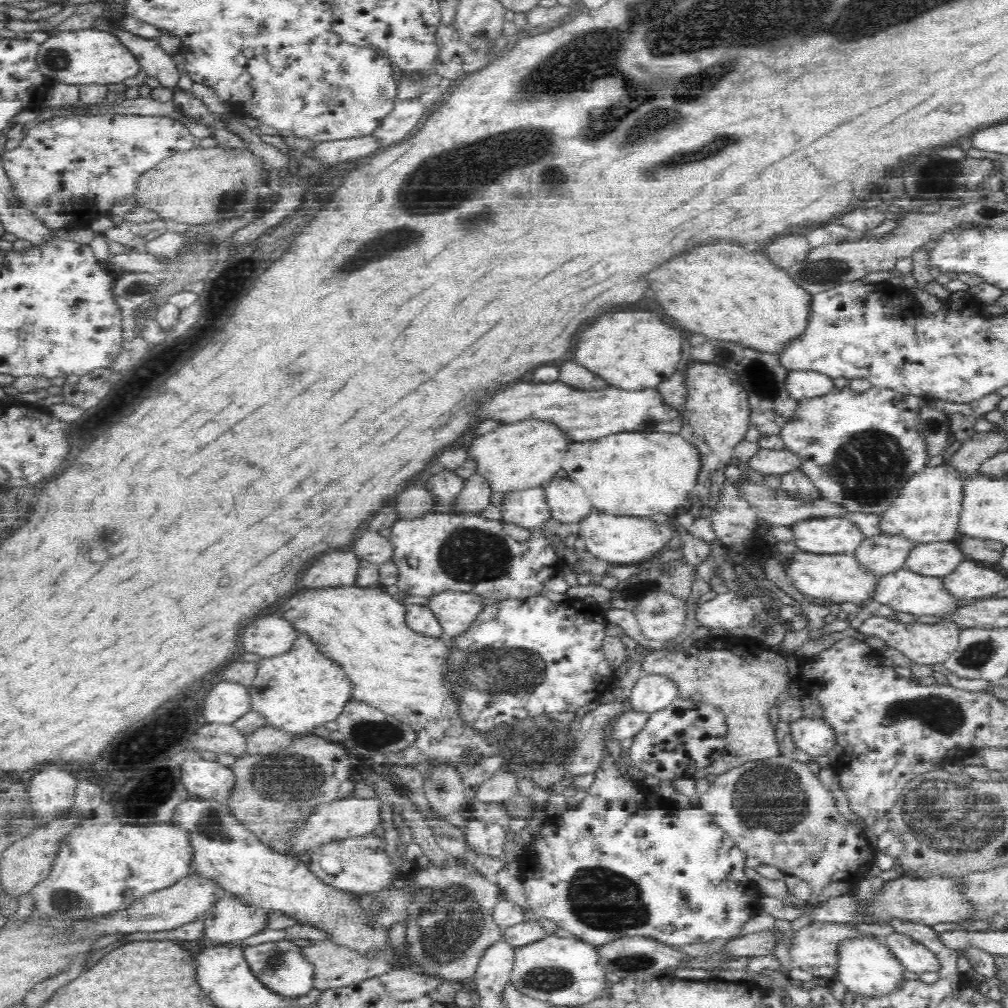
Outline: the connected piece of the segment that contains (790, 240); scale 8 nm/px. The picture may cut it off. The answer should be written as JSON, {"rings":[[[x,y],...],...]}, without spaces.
{"rings":[[[788,236],[766,248],[766,256],[780,268],[787,270],[790,266],[804,261],[812,246],[804,236]]]}

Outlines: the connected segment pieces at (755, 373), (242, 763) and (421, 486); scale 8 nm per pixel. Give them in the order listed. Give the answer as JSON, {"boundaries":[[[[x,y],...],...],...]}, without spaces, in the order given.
{"boundaries":[[[[696,334],[690,342],[690,350],[686,354],[687,362],[702,362],[712,366],[720,366],[731,370],[735,379],[742,385],[748,395],[751,410],[751,425],[763,436],[780,435],[782,428],[796,418],[796,410],[800,408],[800,399],[795,399],[788,391],[786,380],[791,370],[782,365],[778,354],[768,354],[745,348],[737,343],[704,342],[704,336]]],[[[322,731],[300,736],[293,746],[268,754],[249,754],[237,759],[232,770],[238,782],[232,790],[232,798],[228,800],[229,809],[239,822],[256,835],[264,844],[282,853],[288,852],[285,842],[287,834],[294,826],[298,826],[308,818],[313,807],[340,798],[340,786],[352,778],[352,770],[356,770],[356,762],[350,762],[350,753],[340,742],[326,737]]],[[[412,482],[408,484],[408,488],[402,490],[396,507],[400,513],[400,519],[416,518],[422,516],[432,510],[432,506],[438,504],[432,489],[426,483],[416,483],[412,486]]]]}

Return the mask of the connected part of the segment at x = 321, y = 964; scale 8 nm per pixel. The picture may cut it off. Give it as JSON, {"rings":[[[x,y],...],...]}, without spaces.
{"rings":[[[327,940],[312,942],[302,953],[315,964],[315,987],[321,991],[377,978],[392,968],[392,964],[384,960],[364,958]]]}

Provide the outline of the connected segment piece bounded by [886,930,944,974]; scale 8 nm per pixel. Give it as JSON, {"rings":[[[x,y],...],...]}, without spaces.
{"rings":[[[892,930],[887,936],[886,945],[902,961],[908,971],[918,974],[925,972],[939,974],[943,970],[944,962],[940,962],[938,954],[908,934],[900,934]]]}

